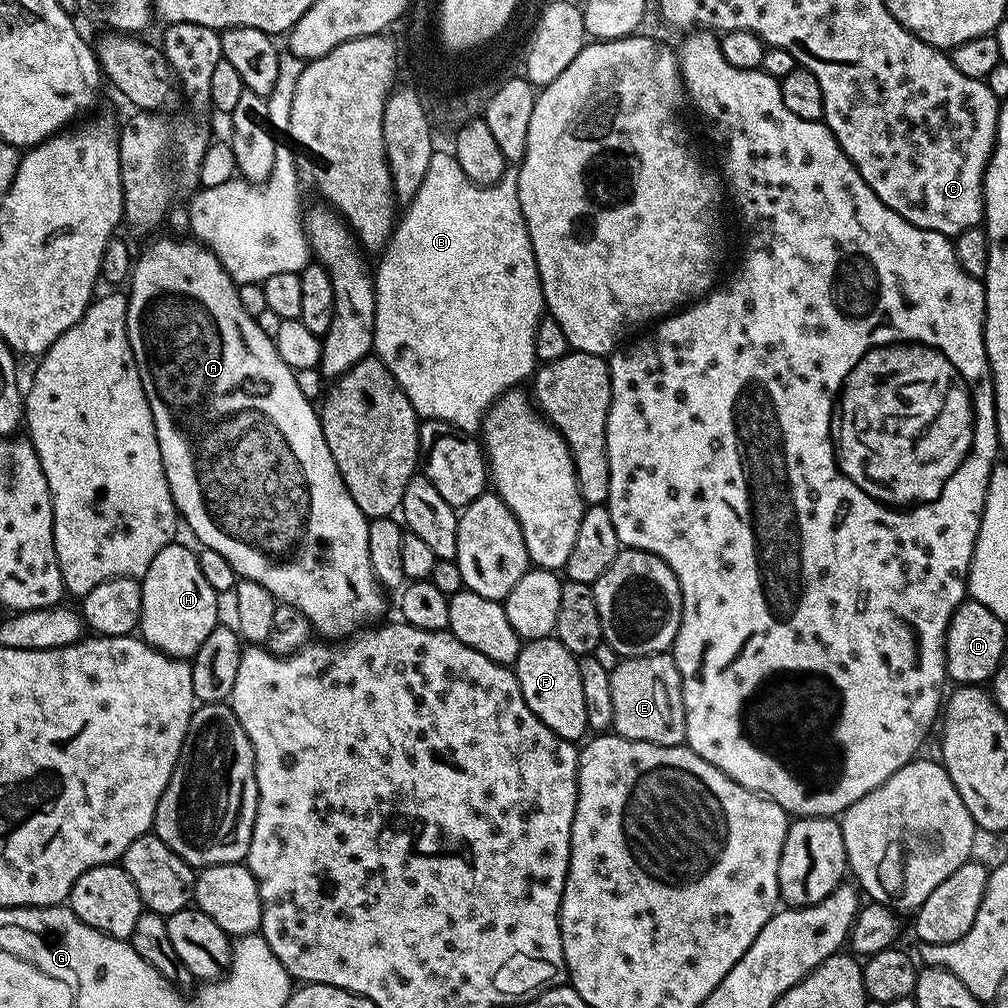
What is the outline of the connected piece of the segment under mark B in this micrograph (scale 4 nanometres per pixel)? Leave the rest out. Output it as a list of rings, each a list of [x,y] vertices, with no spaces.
[[[433,151],[430,158],[430,170],[426,170],[426,178],[422,178],[422,186],[412,200],[407,201],[405,210],[399,217],[394,229],[394,245],[396,244],[396,328],[384,329],[377,326],[374,330],[375,355],[394,374],[398,386],[410,398],[417,417],[424,420],[444,420],[465,434],[476,434],[481,431],[484,416],[502,393],[523,385],[535,373],[538,367],[534,350],[534,334],[545,315],[544,291],[538,274],[538,266],[534,258],[534,250],[530,242],[528,227],[522,214],[522,206],[518,198],[518,171],[515,167],[505,167],[504,177],[496,184],[476,184],[458,166],[455,155],[451,151]]]

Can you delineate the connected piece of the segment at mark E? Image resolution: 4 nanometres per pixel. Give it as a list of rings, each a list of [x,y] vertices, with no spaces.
[[[671,655],[629,656],[608,673],[610,699],[614,701],[612,728],[627,740],[658,746],[681,747],[686,741],[686,714],[682,698],[682,678]]]

